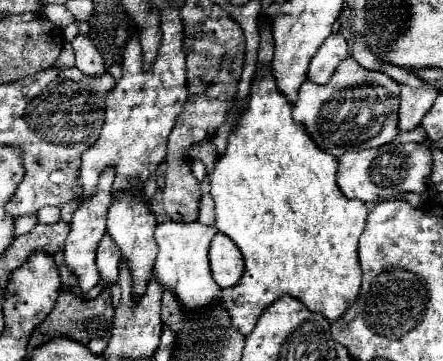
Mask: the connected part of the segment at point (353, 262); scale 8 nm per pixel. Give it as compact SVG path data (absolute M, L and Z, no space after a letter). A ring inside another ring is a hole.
M257 66L257 78L251 84L247 110L243 114L229 110L227 120L233 120L235 130L229 138L227 152L219 156L209 180L211 196L215 200L215 226L237 244L245 260L241 280L221 292L221 306L229 312L231 326L239 334L249 336L259 316L283 294L291 294L311 312L323 314L329 324L341 320L355 302L361 286L357 240L367 224L367 206L361 200L347 200L339 188L335 188L337 158L319 152L319 148L307 140L307 132L303 132L299 124L293 124L291 104L277 90L269 68Z

